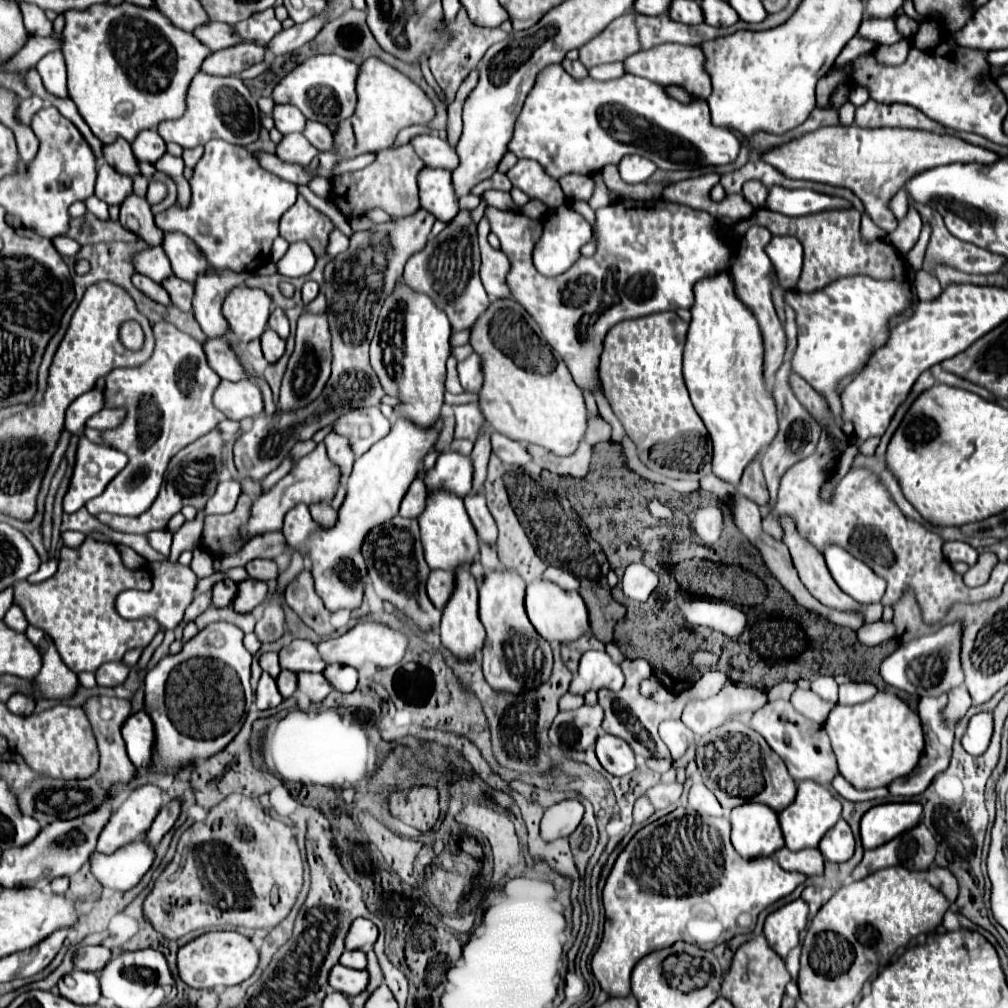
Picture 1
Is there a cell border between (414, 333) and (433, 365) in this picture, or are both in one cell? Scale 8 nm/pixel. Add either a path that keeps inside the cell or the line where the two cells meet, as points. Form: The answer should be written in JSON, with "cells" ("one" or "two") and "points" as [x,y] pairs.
{"cells":"one","points":[[424,350]]}

